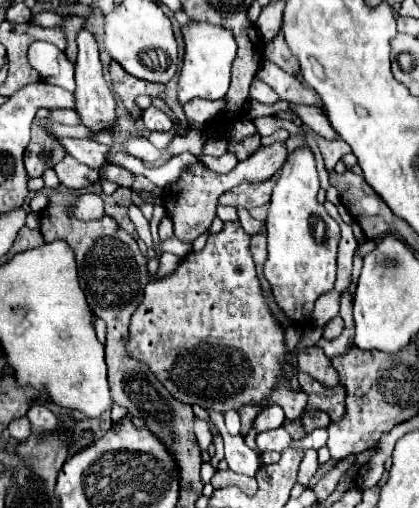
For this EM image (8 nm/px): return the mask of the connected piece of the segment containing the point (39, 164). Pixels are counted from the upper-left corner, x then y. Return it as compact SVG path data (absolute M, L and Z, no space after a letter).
M31 126L31 142L25 148L25 168L31 178L41 176L47 168L53 168L59 160L67 156L61 140L47 132L43 126Z

